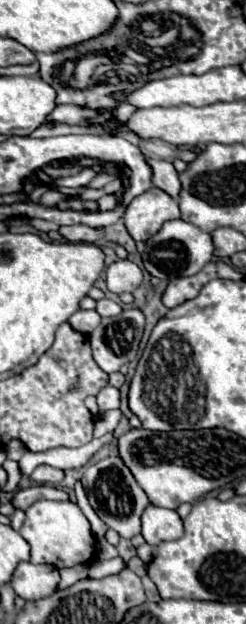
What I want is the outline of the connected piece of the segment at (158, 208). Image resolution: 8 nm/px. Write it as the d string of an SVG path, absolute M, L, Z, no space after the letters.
M152 186L144 194L136 196L124 214L124 224L130 236L138 240L148 240L152 234L160 230L160 226L168 220L180 218L178 202L164 194L164 190Z

